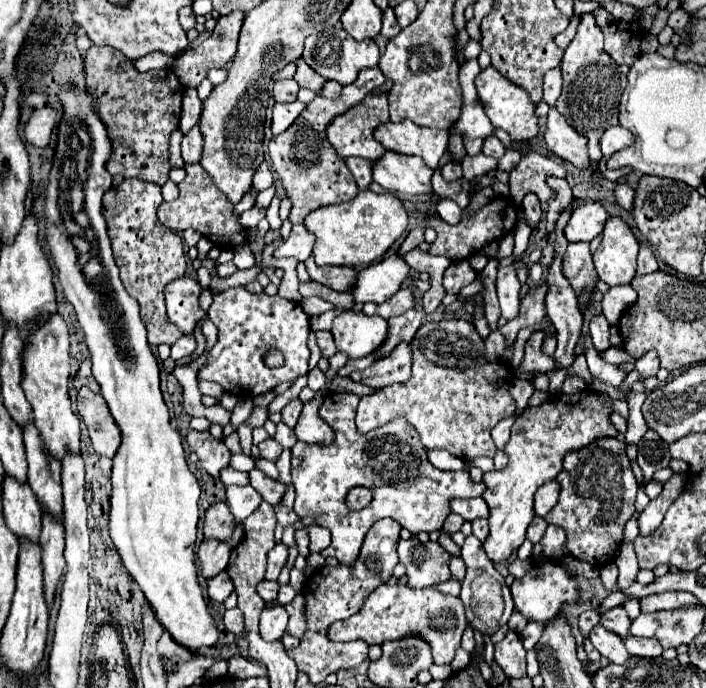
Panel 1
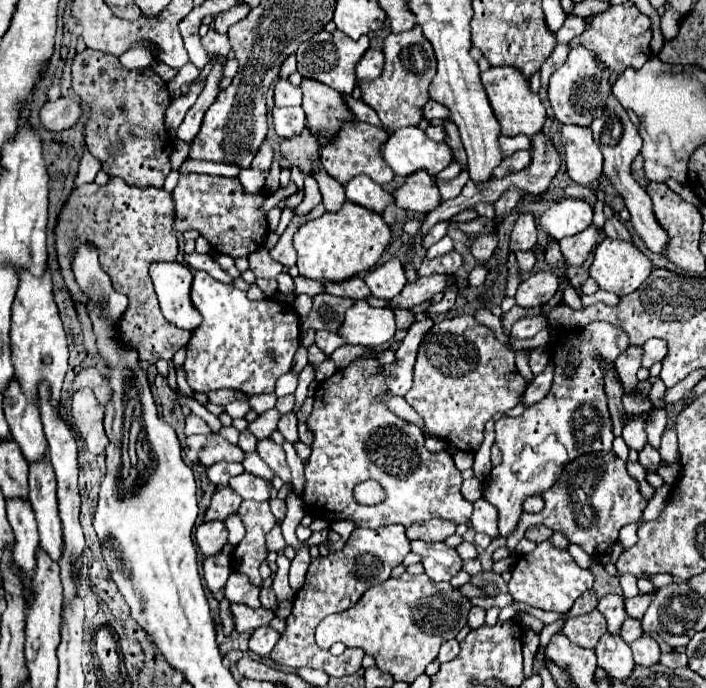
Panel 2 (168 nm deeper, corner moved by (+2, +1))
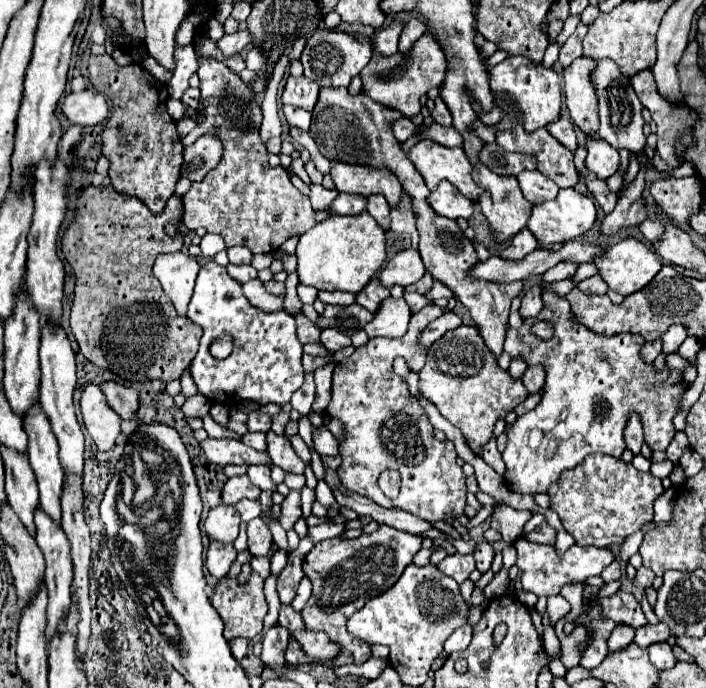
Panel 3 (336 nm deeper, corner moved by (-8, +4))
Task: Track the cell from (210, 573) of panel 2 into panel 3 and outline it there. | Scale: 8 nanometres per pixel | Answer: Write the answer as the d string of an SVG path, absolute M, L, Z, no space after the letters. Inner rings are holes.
M210 542L206 552L206 568L216 580L228 576L228 570L234 564L234 560L236 560L236 550L232 544Z

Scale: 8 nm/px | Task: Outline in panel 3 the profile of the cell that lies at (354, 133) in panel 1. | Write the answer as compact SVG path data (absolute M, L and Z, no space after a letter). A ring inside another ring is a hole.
M332 162L330 176L340 192L350 194L384 194L390 206L400 202L402 186L390 170L372 170L372 166L348 166L346 162Z

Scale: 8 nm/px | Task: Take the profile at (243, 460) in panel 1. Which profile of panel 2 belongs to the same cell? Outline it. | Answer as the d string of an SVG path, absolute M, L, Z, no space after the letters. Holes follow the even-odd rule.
M252 453L252 455L248 455L246 457L246 461L242 463L244 465L244 469L246 471L252 471L254 475L260 475L262 479L268 479L268 481L272 481L274 479L274 471L258 457L258 453Z

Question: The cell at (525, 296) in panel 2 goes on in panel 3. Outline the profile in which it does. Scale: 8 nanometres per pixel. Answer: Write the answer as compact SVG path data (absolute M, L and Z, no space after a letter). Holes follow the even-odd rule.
M560 262L560 264L556 264L554 268L550 268L548 272L544 272L544 274L540 276L540 282L544 282L544 284L554 284L554 282L558 282L558 280L572 278L572 274L576 272L576 266L578 266L578 264L574 264L574 262Z

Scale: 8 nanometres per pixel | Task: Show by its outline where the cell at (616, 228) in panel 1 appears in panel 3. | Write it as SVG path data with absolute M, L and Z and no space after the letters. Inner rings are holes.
M626 238L606 248L604 254L596 258L594 266L608 288L622 296L644 288L662 268L654 252L636 238Z

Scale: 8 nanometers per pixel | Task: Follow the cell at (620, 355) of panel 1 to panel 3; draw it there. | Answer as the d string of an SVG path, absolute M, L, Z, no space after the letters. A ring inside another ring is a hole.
M656 340L656 342L646 342L646 344L642 346L640 356L642 356L642 360L644 360L646 364L652 364L654 358L656 358L660 352L662 352L662 340Z

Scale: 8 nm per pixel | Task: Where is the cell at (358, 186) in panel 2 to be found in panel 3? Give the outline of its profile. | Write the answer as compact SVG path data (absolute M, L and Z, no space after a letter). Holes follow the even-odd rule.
M372 196L372 198L366 198L368 200L368 212L370 212L370 216L384 228L384 230L388 230L390 228L390 206L388 206L388 202L384 202L384 198L380 198L380 196Z

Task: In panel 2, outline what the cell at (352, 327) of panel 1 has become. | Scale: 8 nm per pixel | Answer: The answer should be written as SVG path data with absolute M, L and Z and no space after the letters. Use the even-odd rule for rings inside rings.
M356 301L346 311L346 319L340 327L340 335L352 345L382 345L394 337L394 313L384 307L370 307L366 301Z

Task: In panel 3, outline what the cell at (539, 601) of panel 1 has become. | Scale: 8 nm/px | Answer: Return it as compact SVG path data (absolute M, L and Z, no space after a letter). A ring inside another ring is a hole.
M520 538L514 542L518 550L518 562L520 568L520 584L526 592L532 592L536 596L556 596L560 590L568 584L586 584L590 576L600 576L600 572L614 560L612 550L608 548L596 548L596 546L572 546L564 554L556 554L554 546L540 546L534 542L528 542L526 538Z

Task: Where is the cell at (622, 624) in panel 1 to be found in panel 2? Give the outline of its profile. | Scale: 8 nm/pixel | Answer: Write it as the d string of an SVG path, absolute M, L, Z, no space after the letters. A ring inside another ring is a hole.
M626 619L624 621L624 625L622 625L622 639L630 645L630 643L634 643L638 637L642 637L642 627L640 627L640 621L638 619Z

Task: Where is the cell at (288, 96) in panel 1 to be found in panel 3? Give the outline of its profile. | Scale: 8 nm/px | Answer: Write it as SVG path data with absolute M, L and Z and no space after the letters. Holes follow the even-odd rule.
M288 76L286 86L284 86L284 94L282 94L282 102L290 104L290 106L298 106L304 110L312 110L316 100L318 100L318 84L300 76Z

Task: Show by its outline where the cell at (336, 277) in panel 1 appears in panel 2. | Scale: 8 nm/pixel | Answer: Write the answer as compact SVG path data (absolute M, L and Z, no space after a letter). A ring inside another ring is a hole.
M354 277L350 281L342 281L342 285L326 285L326 291L330 295L336 297L348 297L348 299L368 299L370 297L370 289L364 283L364 279Z

